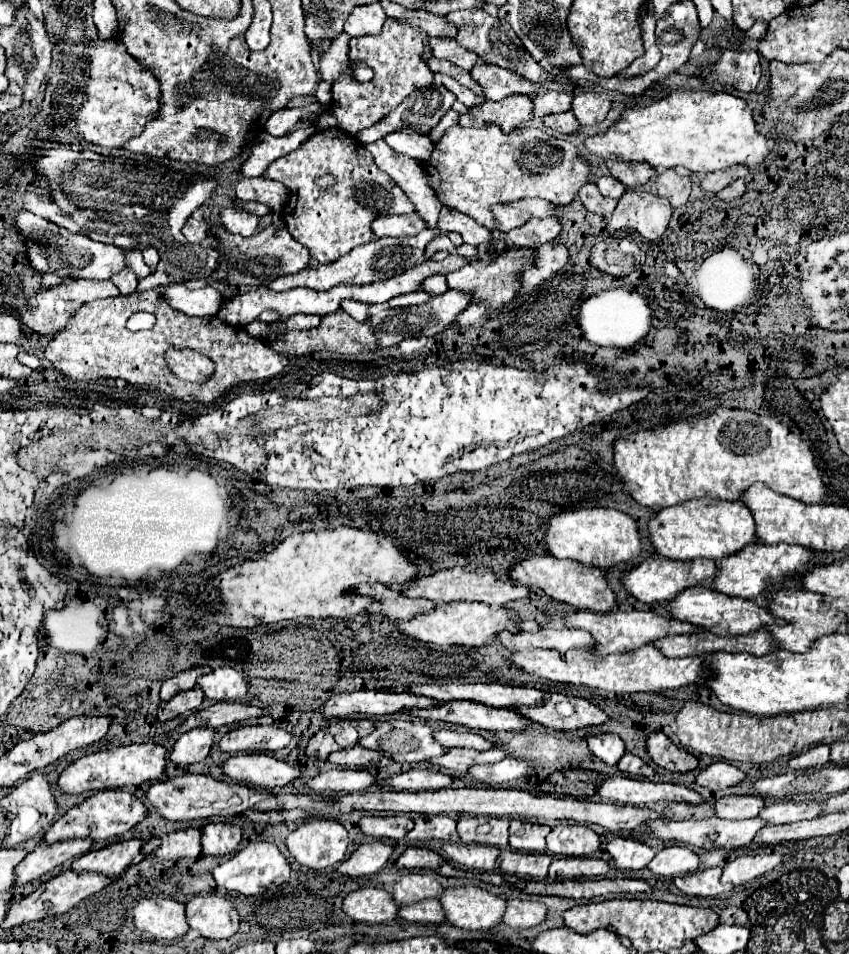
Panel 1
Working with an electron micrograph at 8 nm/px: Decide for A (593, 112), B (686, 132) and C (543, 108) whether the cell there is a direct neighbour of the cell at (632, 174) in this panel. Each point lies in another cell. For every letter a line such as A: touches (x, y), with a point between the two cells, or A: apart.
A: apart
B: touches (636, 161)
C: apart

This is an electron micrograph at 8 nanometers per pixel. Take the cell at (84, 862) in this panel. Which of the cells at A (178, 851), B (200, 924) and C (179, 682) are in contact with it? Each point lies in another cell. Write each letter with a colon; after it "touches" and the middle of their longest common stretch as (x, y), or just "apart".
A: touches (141, 851)
B: apart
C: apart

